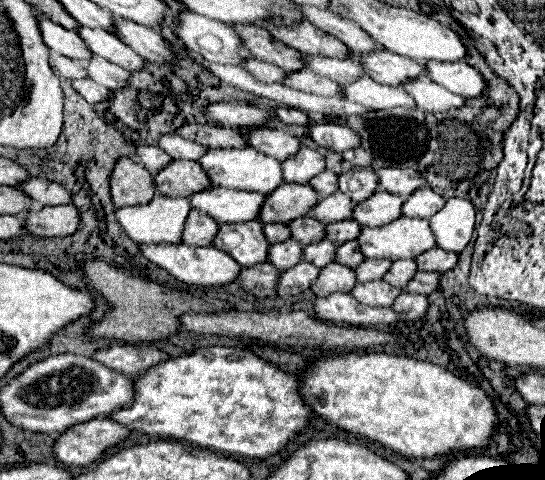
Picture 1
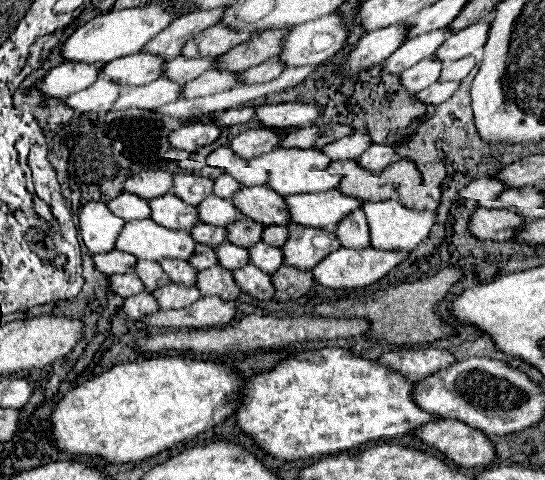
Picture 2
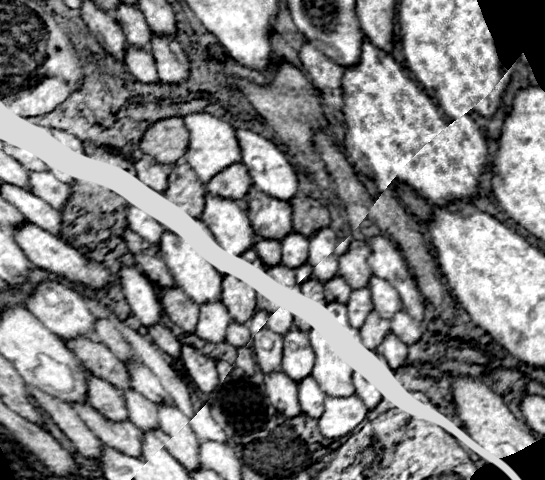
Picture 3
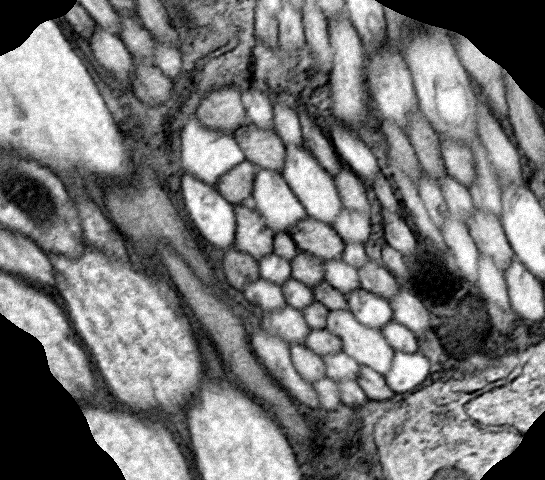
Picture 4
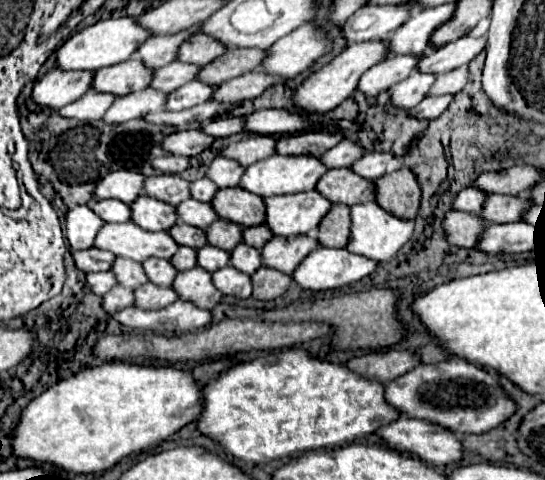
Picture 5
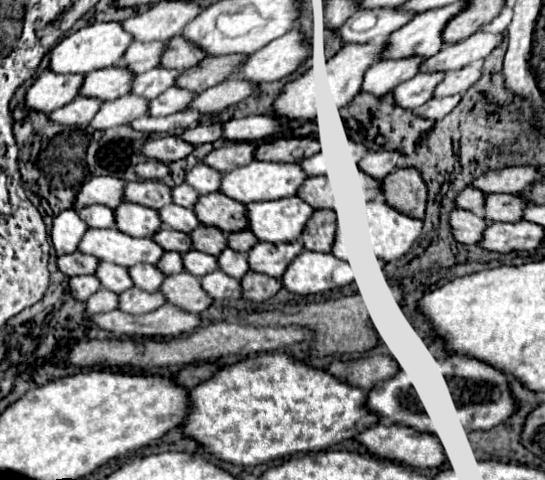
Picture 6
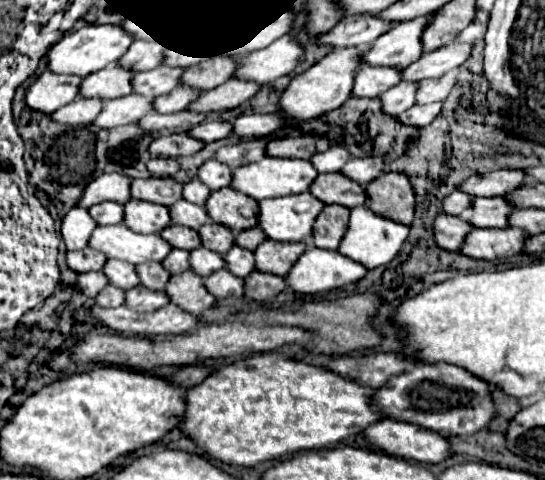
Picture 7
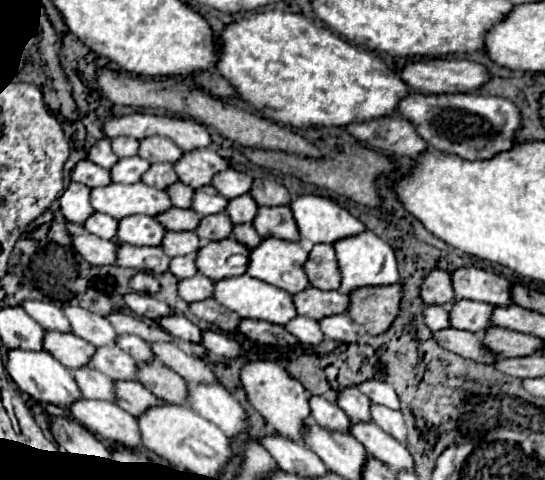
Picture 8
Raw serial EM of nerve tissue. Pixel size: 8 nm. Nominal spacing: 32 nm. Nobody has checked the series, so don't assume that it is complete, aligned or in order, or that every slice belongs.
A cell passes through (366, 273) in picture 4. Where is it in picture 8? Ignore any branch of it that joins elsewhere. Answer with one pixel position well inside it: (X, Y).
(153, 259)

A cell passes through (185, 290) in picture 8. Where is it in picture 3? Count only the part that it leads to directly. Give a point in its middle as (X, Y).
(214, 319)

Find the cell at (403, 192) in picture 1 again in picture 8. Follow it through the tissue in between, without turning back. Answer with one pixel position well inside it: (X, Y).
(96, 251)

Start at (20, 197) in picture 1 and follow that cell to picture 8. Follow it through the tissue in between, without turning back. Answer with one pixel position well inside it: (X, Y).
(467, 315)

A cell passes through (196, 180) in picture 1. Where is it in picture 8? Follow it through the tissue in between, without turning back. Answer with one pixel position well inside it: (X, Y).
(314, 303)

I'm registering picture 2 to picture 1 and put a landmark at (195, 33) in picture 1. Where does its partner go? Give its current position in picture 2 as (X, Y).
(339, 31)

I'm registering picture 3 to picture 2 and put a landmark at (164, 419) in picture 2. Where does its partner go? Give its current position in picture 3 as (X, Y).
(498, 251)

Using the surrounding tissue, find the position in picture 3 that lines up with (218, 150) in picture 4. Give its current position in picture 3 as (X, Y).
(209, 155)

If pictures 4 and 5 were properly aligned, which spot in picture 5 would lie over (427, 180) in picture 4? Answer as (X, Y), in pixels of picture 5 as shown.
(214, 84)

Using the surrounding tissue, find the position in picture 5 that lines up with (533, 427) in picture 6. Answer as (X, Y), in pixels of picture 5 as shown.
(523, 430)

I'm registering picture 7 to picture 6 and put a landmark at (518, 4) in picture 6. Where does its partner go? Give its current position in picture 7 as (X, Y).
(495, 12)

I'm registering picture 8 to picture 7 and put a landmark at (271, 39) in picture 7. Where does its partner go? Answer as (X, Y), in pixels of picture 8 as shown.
(222, 435)

